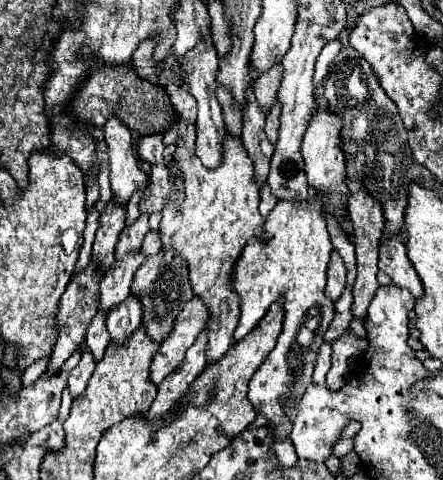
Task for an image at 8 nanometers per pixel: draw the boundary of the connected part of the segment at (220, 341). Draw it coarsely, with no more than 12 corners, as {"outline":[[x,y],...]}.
{"outline":[[242,139],[206,169],[183,143],[184,193],[162,209],[162,249],[186,259],[210,311],[208,363],[234,343],[232,267],[264,231]]}

